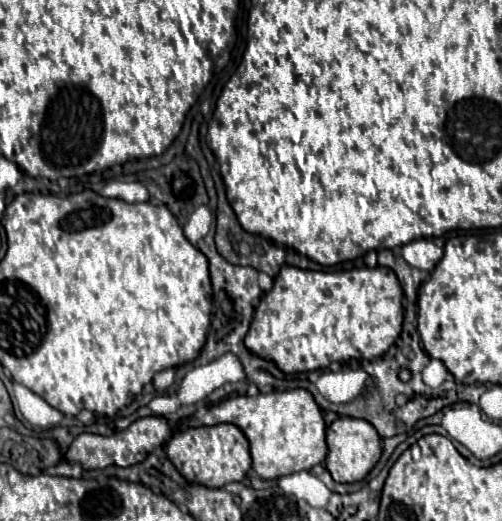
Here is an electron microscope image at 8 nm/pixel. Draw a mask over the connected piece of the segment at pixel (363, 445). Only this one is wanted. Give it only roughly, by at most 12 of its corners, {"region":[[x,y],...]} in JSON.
{"region":[[359,418],[327,428],[335,482],[363,480],[381,456],[381,436]]}

